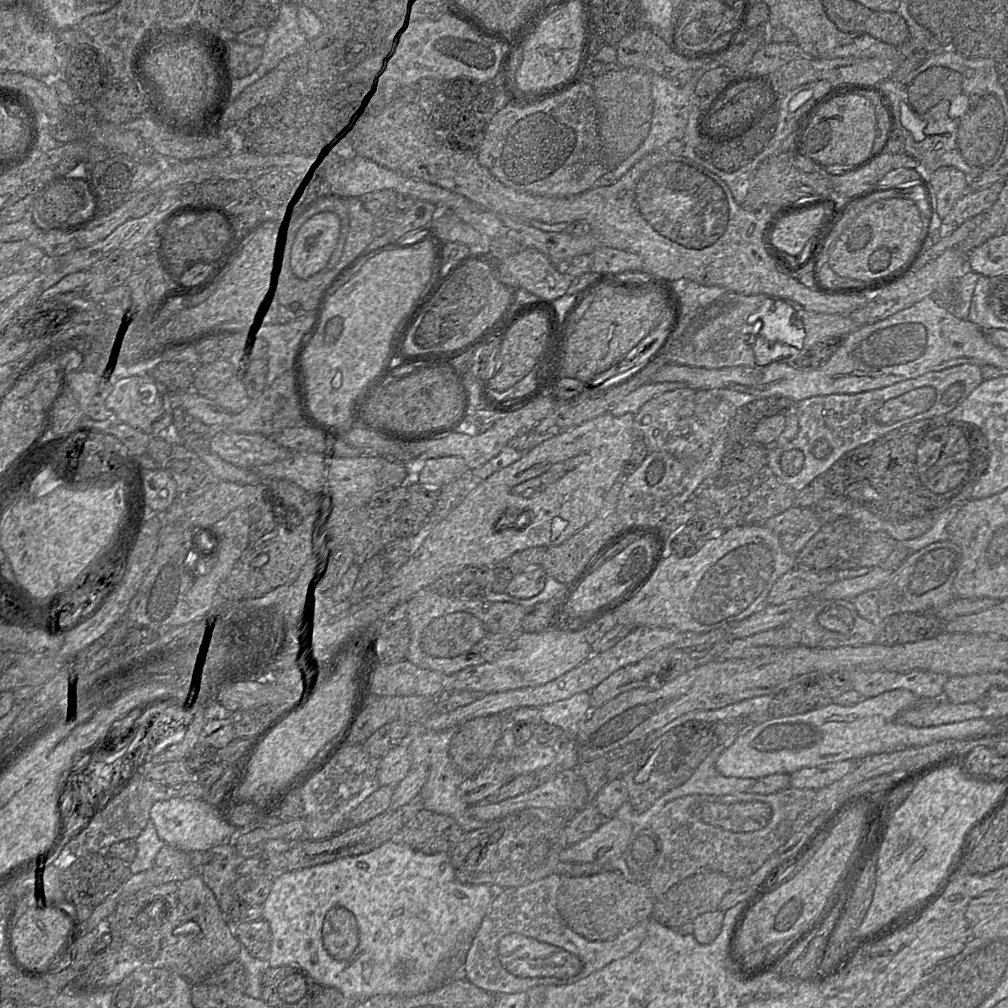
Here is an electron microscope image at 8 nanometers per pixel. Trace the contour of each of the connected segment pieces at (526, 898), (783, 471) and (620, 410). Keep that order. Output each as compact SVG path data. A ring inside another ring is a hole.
M550 874L538 881L504 888L493 898L466 955L462 975L475 986L492 994L510 994L544 984L565 985L585 978L614 960L624 958L636 950L647 933L649 920L644 920L614 939L591 941L573 931L557 908L562 876Z
M962 364L941 371L926 373L914 379L857 394L831 394L815 396L794 403L793 412L798 416L798 433L784 446L770 446L768 471L796 492L808 486L816 477L823 476L830 467L846 452L908 423L918 420L944 416L960 406L969 394L978 387L984 378L981 367Z
M683 382L646 383L626 395L612 408L610 413L614 416L622 416L626 413L636 414L652 398L665 392L685 387L688 386Z

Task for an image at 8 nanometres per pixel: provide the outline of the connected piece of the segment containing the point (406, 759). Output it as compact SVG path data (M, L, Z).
M399 743L380 758L377 780L379 786L395 787L408 773L412 758L405 743Z

